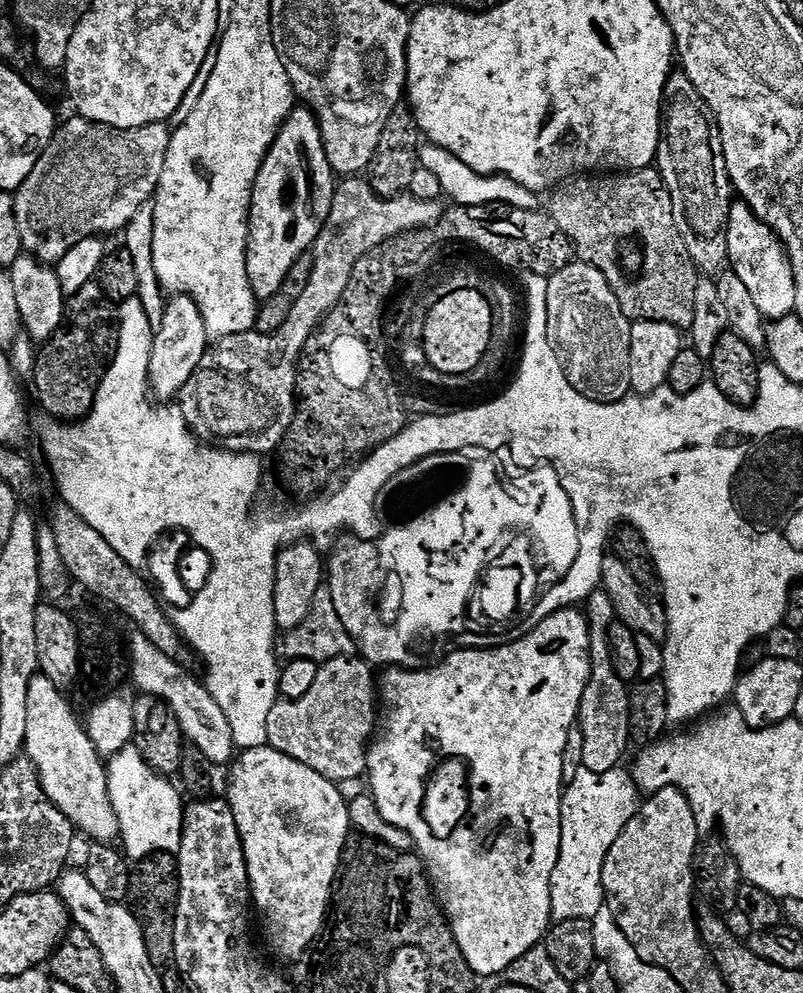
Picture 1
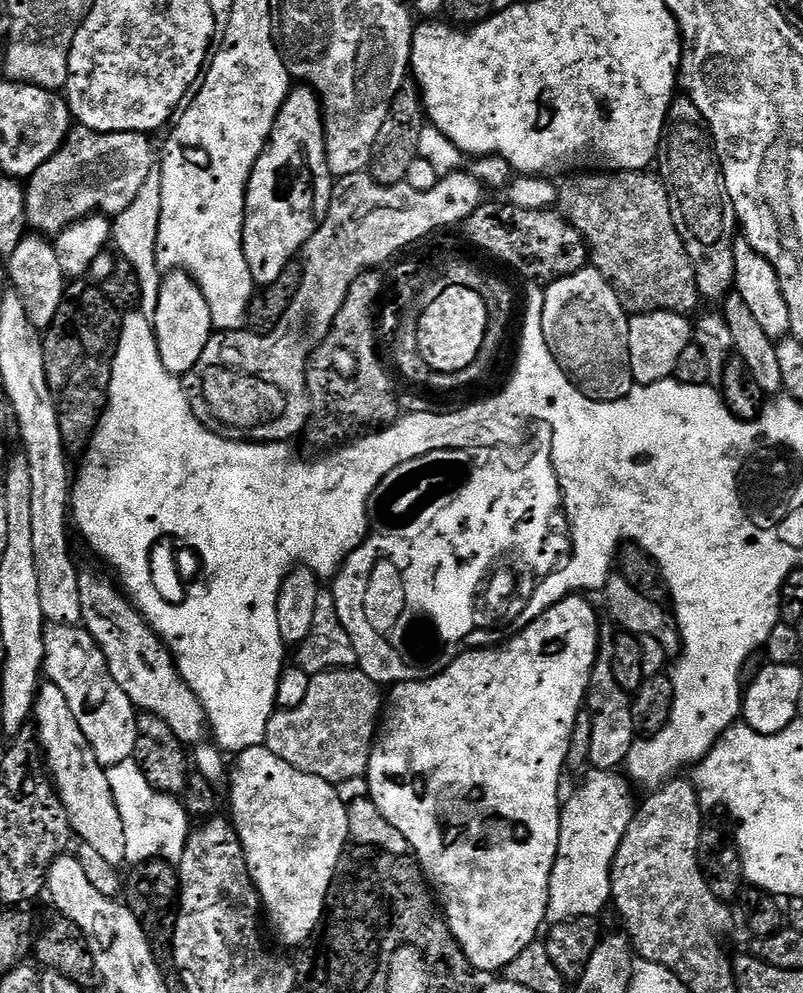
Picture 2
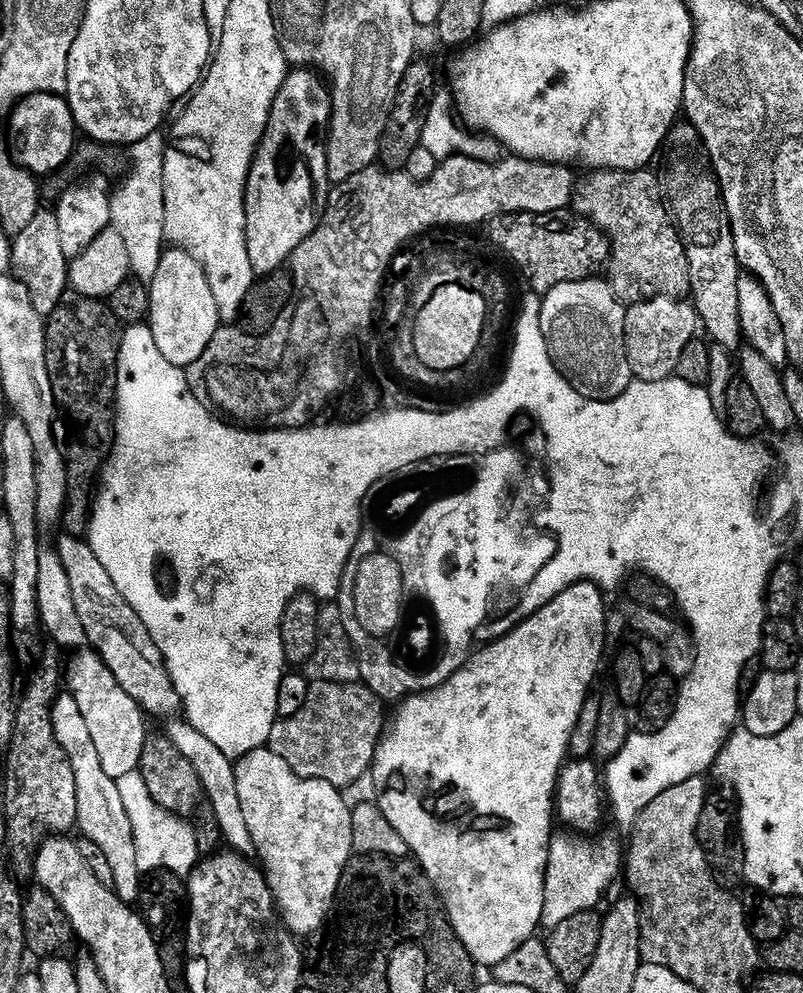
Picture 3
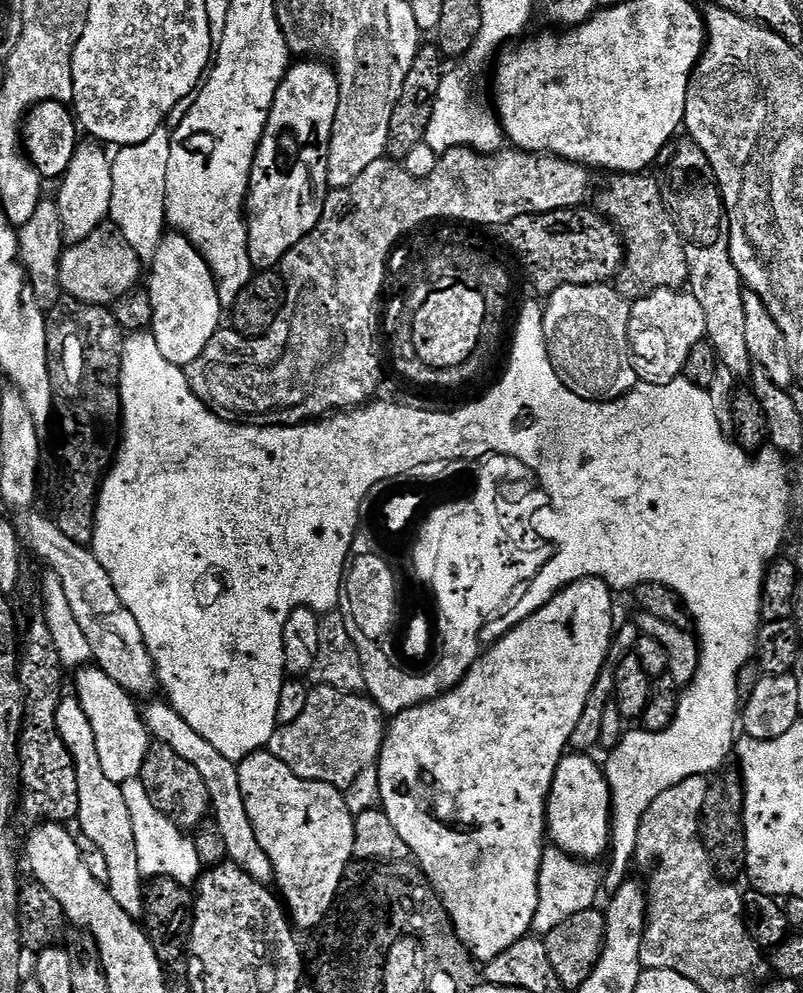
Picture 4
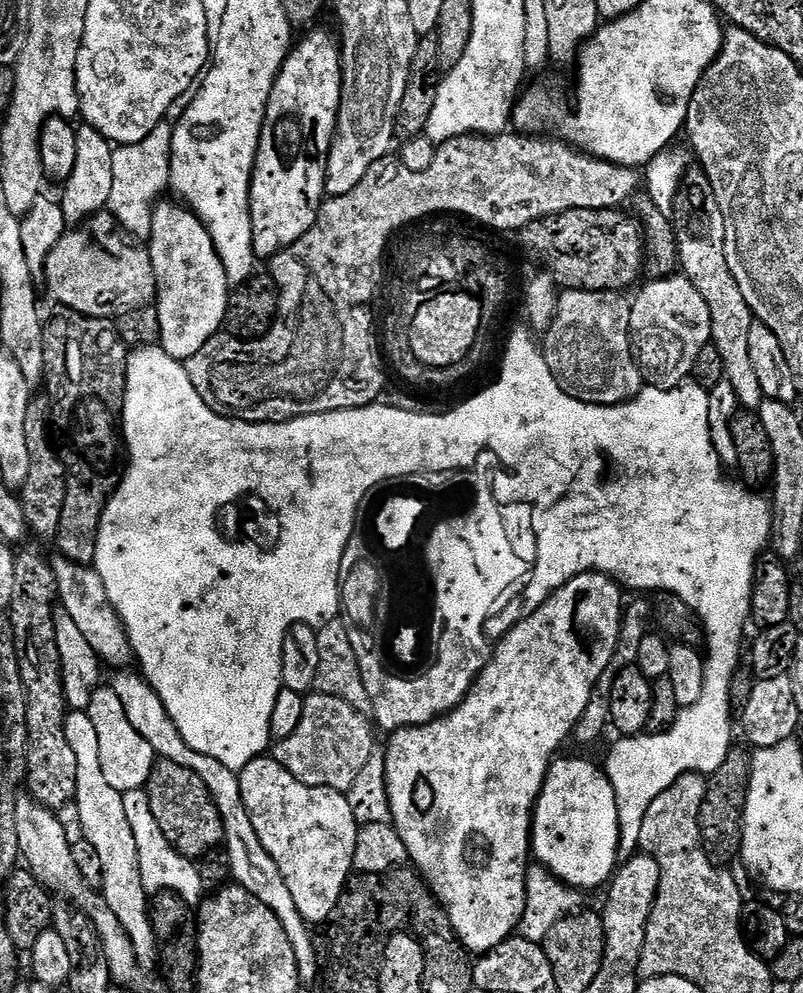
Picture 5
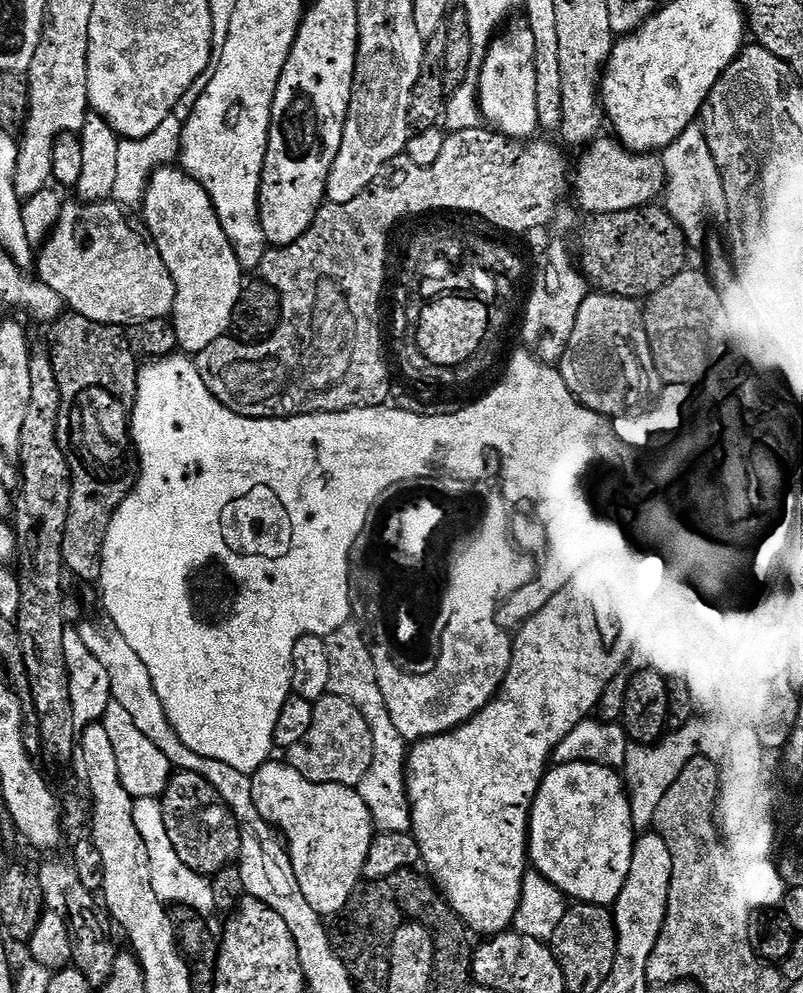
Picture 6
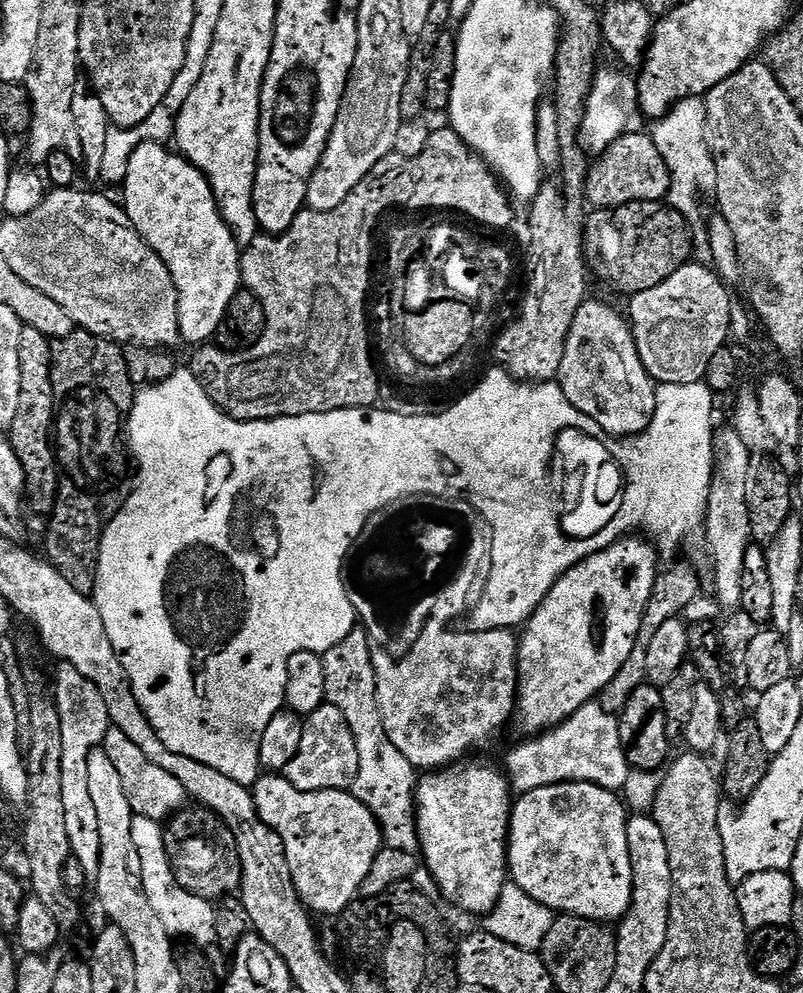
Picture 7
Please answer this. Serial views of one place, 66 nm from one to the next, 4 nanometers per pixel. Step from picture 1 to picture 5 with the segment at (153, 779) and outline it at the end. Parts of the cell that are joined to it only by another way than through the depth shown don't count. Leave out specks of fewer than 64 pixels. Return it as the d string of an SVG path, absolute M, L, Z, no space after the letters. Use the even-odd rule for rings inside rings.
M147 791L125 792L124 805L126 806L126 818L130 822L130 830L134 830L134 838L138 842L138 862L142 870L142 882L145 888L153 893L177 892L184 897L187 904L195 905L196 892L205 891L199 867L188 857L183 856L177 848L172 847L171 842L162 834L162 826L158 826L158 818L150 810Z

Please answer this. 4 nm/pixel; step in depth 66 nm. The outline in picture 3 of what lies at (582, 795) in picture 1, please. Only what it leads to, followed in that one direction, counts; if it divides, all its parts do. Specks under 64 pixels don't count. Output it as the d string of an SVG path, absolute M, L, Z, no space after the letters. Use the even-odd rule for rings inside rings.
M576 836L553 839L548 848L548 869L546 870L546 890L542 902L541 925L545 929L557 928L566 918L599 909L600 899L608 892L608 887L622 872L622 848L612 840L579 840Z

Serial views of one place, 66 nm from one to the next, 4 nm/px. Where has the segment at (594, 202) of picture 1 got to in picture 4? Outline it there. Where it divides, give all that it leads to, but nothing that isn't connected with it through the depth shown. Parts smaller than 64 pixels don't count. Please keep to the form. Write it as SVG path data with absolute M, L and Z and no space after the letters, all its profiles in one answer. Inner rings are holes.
M616 174L611 177L608 189L600 196L598 211L601 216L612 221L617 232L622 237L622 263L619 272L616 273L614 287L625 300L635 302L643 296L654 294L663 288L683 289L688 284L688 259L684 249L684 240L676 229L676 221L673 220L662 188L656 185L652 174Z

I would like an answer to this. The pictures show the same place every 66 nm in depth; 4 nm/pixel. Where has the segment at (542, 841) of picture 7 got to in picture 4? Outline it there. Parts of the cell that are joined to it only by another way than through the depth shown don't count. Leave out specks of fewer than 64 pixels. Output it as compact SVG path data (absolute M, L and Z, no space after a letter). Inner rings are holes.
M565 754L560 757L552 789L548 795L546 813L546 832L551 843L562 852L575 856L585 862L596 862L600 855L607 853L612 838L612 791L608 789L608 778L603 767L600 768L588 754Z

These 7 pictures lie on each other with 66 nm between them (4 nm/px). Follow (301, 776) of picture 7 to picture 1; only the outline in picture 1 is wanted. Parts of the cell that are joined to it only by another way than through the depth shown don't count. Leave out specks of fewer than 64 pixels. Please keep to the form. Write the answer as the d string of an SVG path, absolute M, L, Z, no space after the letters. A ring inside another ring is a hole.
M339 656L319 665L313 685L298 700L279 699L266 720L267 745L314 769L332 783L362 778L368 767L368 746L378 722L378 696L373 667L360 656Z

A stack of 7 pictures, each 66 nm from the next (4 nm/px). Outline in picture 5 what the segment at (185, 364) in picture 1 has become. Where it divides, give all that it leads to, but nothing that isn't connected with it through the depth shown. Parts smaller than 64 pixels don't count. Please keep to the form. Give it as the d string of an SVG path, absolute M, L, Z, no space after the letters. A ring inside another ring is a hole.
M180 202L162 203L157 203L152 210L152 237L146 244L156 279L154 307L158 310L160 323L158 343L166 354L170 354L170 358L187 362L194 354L198 354L198 350L202 350L202 346L206 346L206 342L210 342L212 336L217 335L225 327L228 319L230 285L226 278L226 270L216 253L214 242L203 222L196 217L196 213Z

